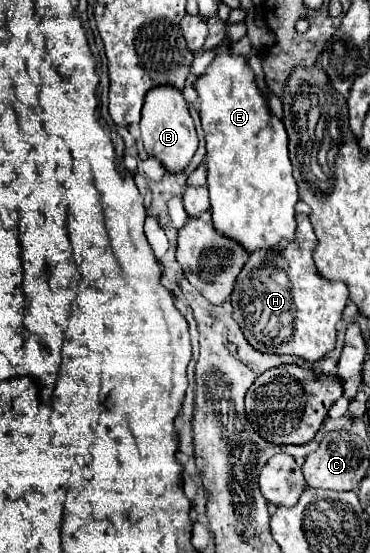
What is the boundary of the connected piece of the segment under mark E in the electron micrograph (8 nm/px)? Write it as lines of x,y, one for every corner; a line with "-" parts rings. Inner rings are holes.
228,45
216,47
216,59
208,65
204,75
196,81
200,97
200,117
206,135
206,169
212,221
220,235
236,239
248,253
258,249
270,249
280,241
294,239
294,205
298,201
298,185
292,177
292,163
288,157
288,135
284,123
268,109
266,99
260,95
254,73
246,63
246,57
230,55

